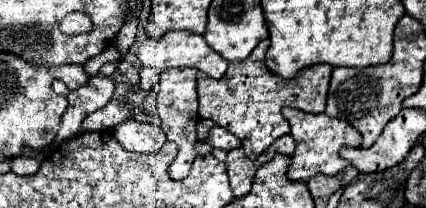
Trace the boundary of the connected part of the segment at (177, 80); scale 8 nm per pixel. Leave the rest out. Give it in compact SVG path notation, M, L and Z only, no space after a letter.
M170 68L162 72L162 80L156 90L148 92L144 108L148 114L158 114L162 118L162 130L166 132L166 138L178 144L178 156L170 166L172 178L186 178L186 174L192 168L192 162L196 158L194 146L198 144L196 124L198 124L198 98L196 98L196 74L194 68Z

